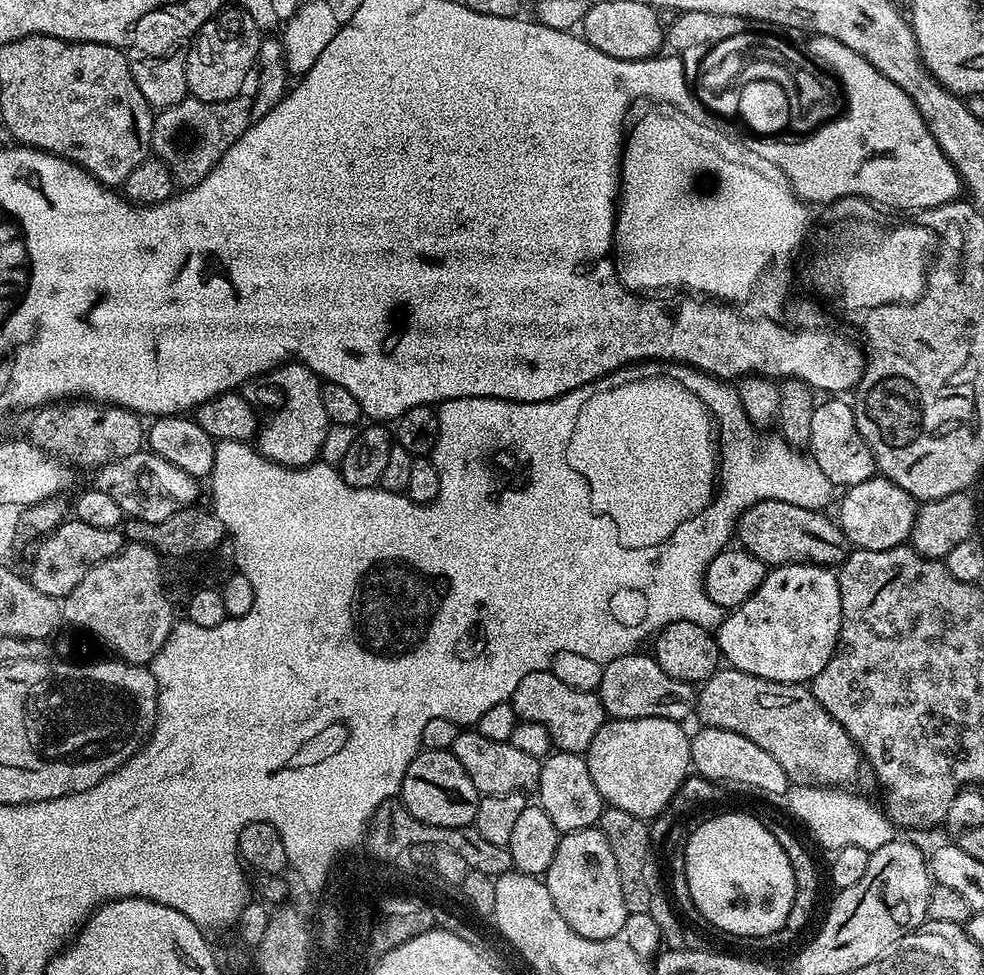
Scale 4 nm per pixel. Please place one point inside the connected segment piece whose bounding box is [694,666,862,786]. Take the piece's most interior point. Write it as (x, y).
(786, 720)

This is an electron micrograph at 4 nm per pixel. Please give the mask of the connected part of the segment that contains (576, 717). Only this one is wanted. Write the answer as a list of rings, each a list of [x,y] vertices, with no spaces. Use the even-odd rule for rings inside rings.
[[[551,670],[526,674],[526,678],[518,682],[518,690],[514,690],[510,703],[520,720],[546,726],[553,745],[561,752],[587,753],[590,742],[594,742],[594,734],[606,723],[606,713],[596,692],[573,690],[558,682]]]

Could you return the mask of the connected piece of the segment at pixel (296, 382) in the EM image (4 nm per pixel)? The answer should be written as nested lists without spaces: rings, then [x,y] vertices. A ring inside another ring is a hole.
[[[289,362],[257,376],[248,390],[246,399],[258,413],[254,444],[260,455],[287,468],[307,468],[311,464],[308,459],[308,416],[328,416],[326,410],[320,412],[320,405],[324,403],[320,377],[304,364]]]

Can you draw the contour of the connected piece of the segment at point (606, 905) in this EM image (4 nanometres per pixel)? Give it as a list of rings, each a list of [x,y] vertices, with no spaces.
[[[599,827],[563,833],[558,850],[554,850],[554,862],[550,862],[542,879],[548,886],[548,893],[558,914],[566,918],[566,926],[570,926],[570,930],[591,940],[614,939],[621,935],[629,912],[622,902],[622,882],[618,882],[618,862],[614,862],[614,850],[610,850],[610,842],[606,842],[606,834],[602,834]]]

